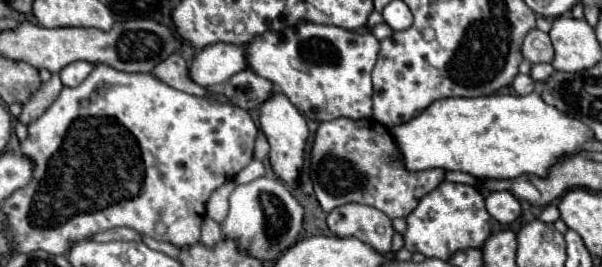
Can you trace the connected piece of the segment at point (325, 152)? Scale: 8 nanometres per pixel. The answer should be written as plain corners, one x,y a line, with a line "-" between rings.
334,119
320,123
310,151
310,179
320,207
330,213
346,203
372,205
390,219
410,215
418,201
444,181
444,169
408,171
388,127
376,119

